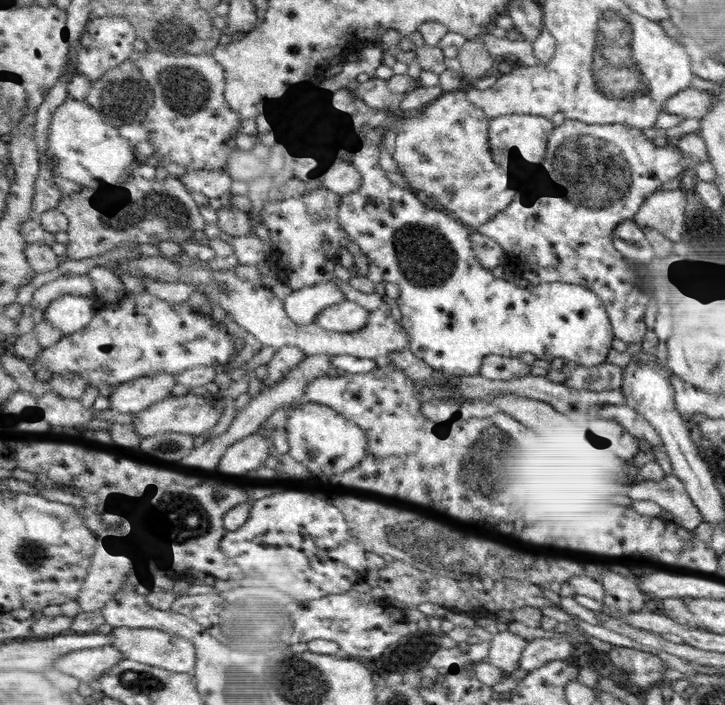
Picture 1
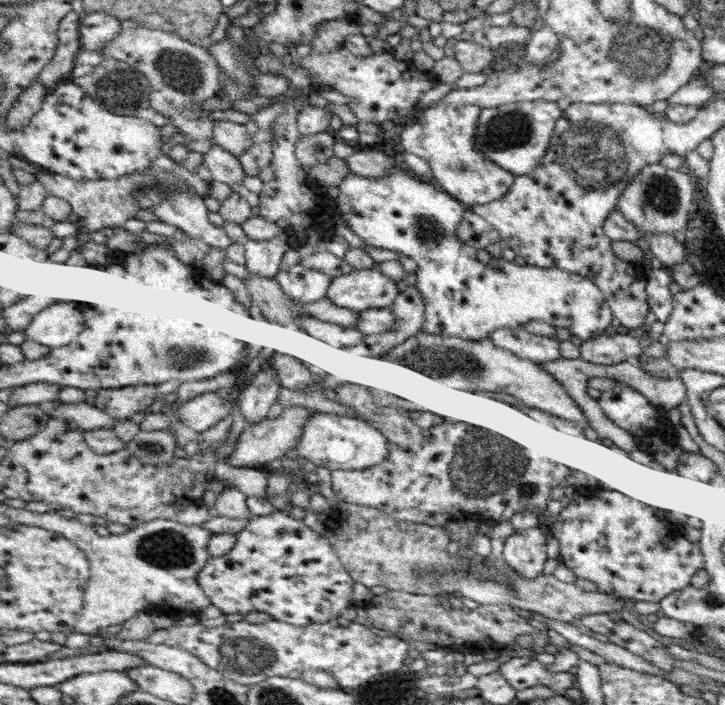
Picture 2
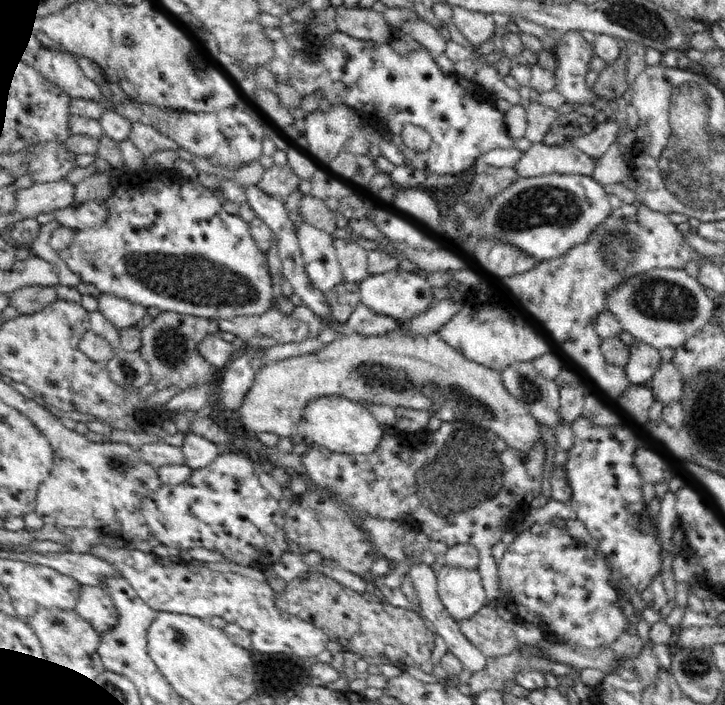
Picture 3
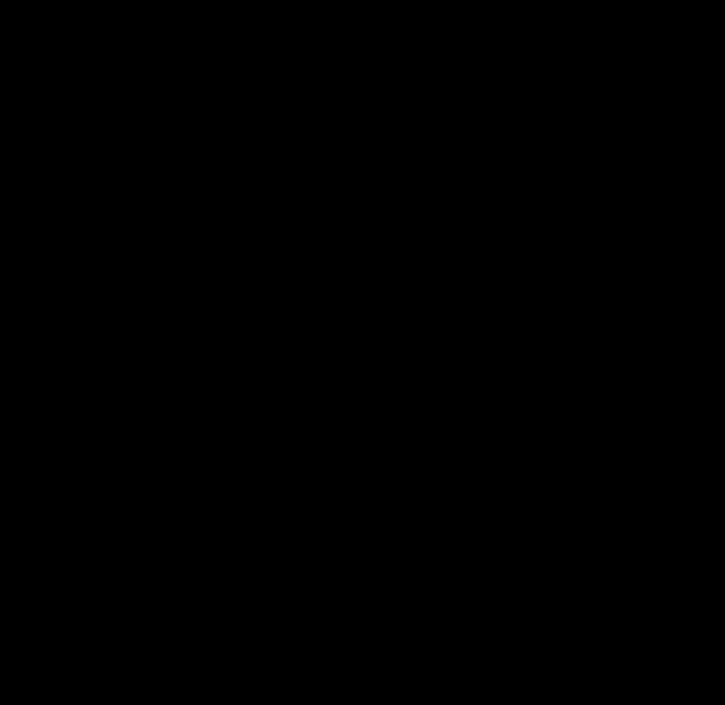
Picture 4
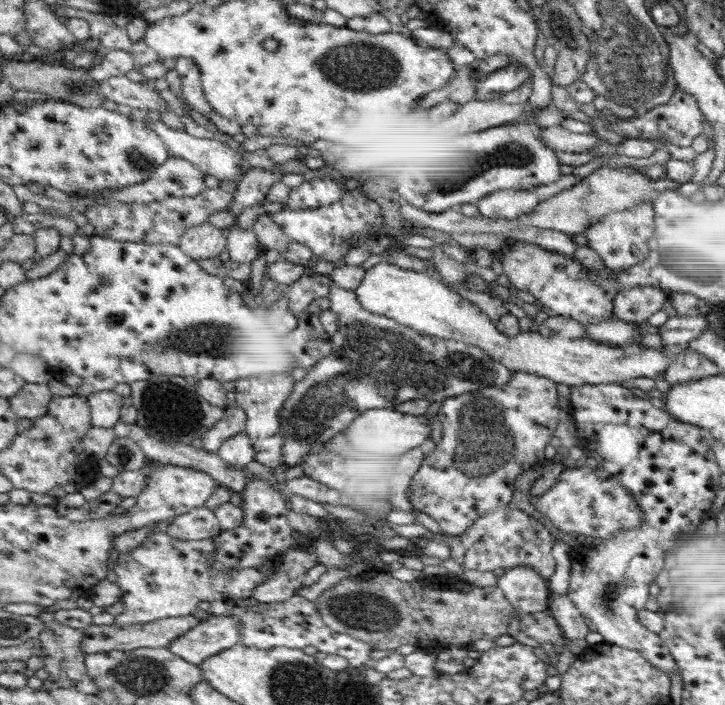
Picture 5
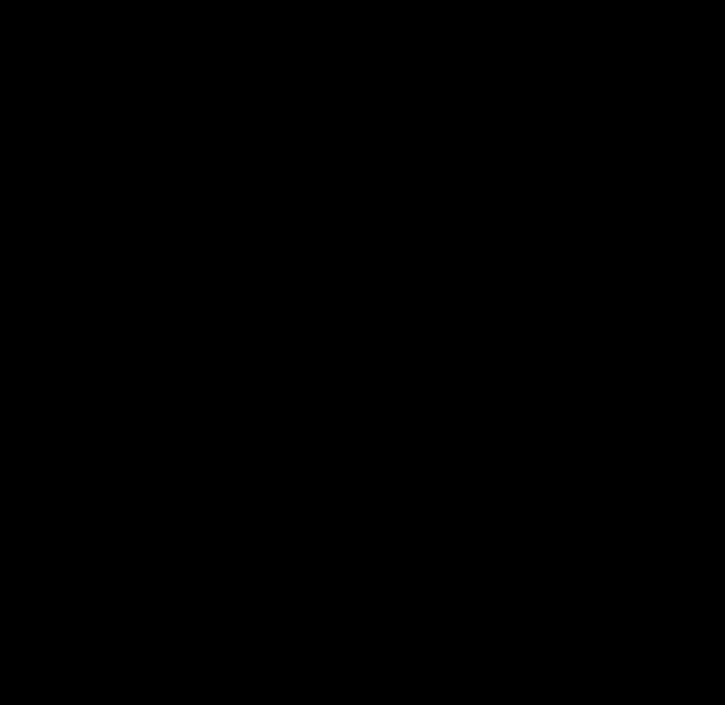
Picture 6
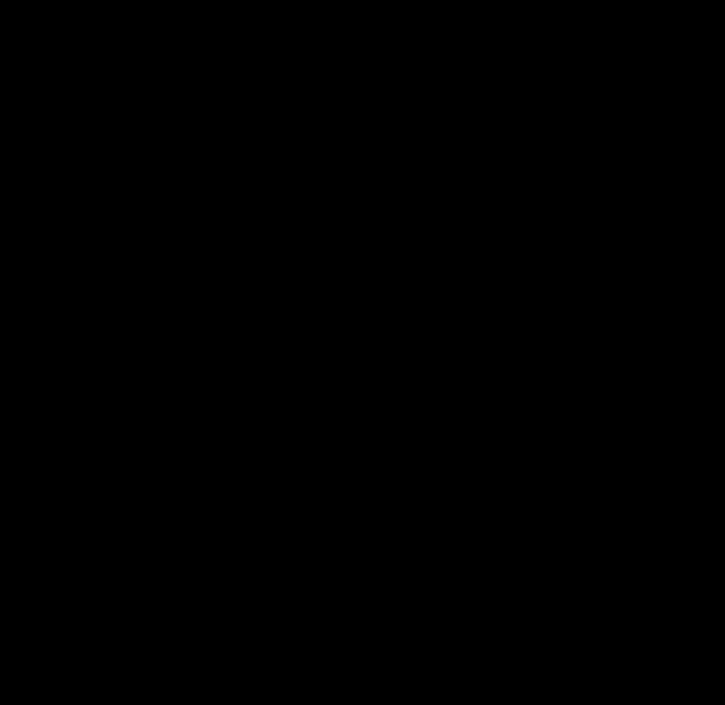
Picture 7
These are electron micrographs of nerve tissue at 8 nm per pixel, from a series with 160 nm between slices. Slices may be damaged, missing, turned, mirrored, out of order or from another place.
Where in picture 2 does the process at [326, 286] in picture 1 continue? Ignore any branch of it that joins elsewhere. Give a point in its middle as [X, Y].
[304, 286]

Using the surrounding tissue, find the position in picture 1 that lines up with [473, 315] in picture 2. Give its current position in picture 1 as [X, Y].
[466, 341]

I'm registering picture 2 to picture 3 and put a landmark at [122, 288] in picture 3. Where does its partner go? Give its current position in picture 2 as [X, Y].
[106, 384]

